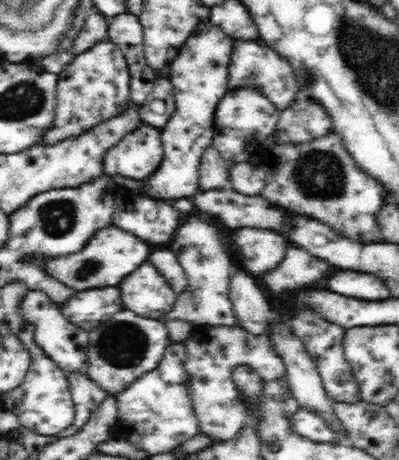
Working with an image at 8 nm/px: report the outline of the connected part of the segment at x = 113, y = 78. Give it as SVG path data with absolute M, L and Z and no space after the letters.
M103 40L73 58L58 75L56 87L56 121L43 134L43 143L53 145L63 139L76 138L101 122L116 118L137 104L130 99L130 73L121 49Z

